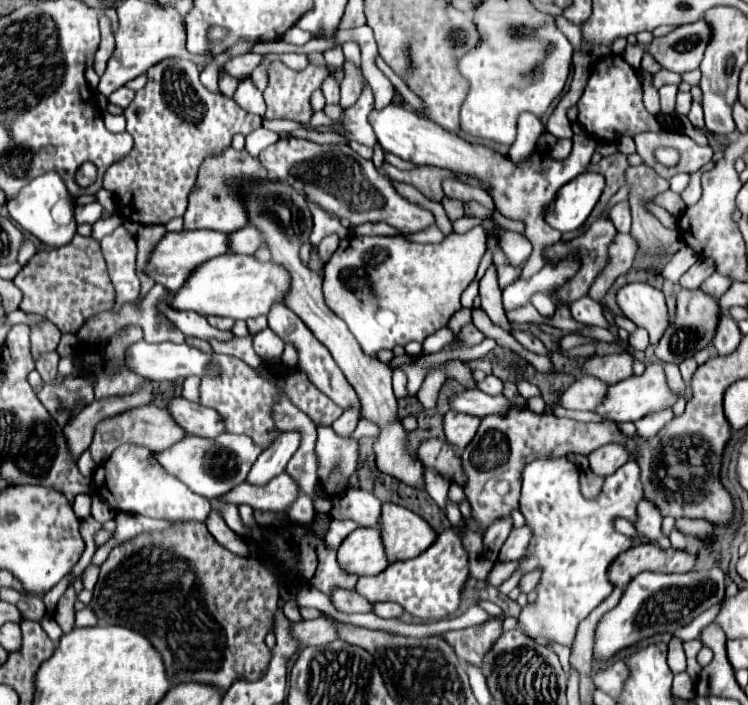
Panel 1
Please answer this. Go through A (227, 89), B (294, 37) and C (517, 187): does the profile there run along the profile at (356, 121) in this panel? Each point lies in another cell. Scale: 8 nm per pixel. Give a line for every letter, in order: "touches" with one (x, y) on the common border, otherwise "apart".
A: apart
B: apart
C: touches (370, 124)

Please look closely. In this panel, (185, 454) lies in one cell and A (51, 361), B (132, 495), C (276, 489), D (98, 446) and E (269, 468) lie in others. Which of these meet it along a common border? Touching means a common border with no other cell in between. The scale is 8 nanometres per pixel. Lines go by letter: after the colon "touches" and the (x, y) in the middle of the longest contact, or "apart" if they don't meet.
A: apart
B: touches (177, 478)
C: touches (232, 487)
D: touches (169, 447)
E: touches (252, 465)

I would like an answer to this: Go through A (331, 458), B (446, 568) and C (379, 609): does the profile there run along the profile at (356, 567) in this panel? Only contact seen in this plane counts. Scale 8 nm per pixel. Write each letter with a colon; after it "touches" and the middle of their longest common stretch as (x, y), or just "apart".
A: apart
B: touches (375, 574)
C: apart

